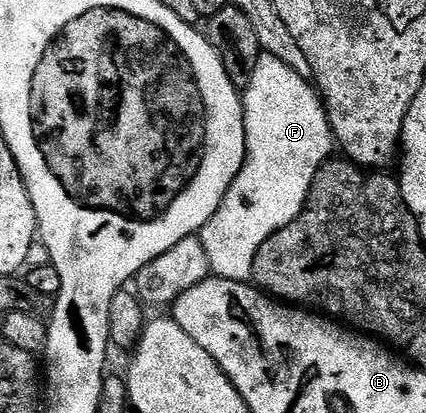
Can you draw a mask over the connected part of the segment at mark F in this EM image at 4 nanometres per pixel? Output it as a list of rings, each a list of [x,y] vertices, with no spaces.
[[[261,54],[255,65],[255,73],[251,73],[249,86],[244,88],[243,102],[245,163],[239,169],[235,181],[231,181],[231,189],[227,189],[219,209],[199,232],[203,249],[207,251],[210,272],[216,278],[234,279],[237,283],[252,280],[253,258],[263,241],[299,217],[307,201],[311,181],[315,181],[315,173],[319,173],[319,169],[335,151],[333,130],[329,128],[325,105],[321,102],[316,86],[310,80],[299,77],[291,65],[283,65],[279,57]]]

